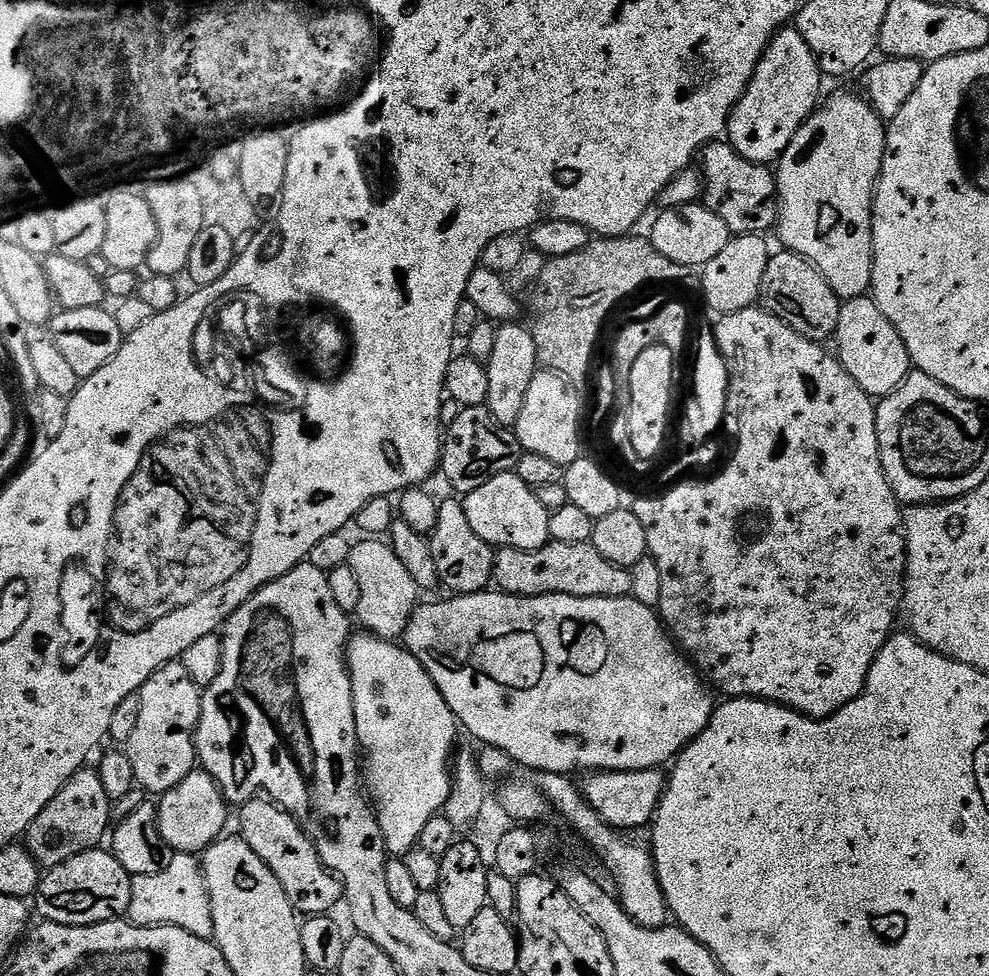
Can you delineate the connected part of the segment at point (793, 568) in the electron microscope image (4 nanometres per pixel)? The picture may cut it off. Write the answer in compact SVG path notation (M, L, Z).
M759 306L754 312L739 310L737 313L727 313L724 324L720 326L720 342L723 345L724 352L727 352L725 362L731 364L732 372L732 385L728 387L731 401L726 402L722 428L729 437L734 434L738 434L740 437L740 452L738 456L734 456L736 463L728 469L727 475L721 476L720 480L709 485L708 488L689 487L685 483L677 483L667 489L669 492L665 496L656 496L653 500L640 500L637 504L634 504L634 510L638 514L638 522L642 522L642 526L646 529L648 555L654 558L654 562L658 562L658 570L662 574L662 598L660 599L658 615L665 629L670 633L671 639L683 649L687 659L702 673L703 679L711 687L713 684L718 691L725 692L723 694L725 697L766 700L769 704L781 704L787 708L793 708L795 712L810 716L813 720L826 720L838 710L842 710L842 706L846 706L851 700L860 696L860 691L868 680L870 666L874 662L874 658L880 653L884 643L888 641L888 637L893 635L894 627L892 628L892 623L896 620L896 612L898 616L901 611L904 598L904 570L908 567L908 549L904 542L902 505L896 499L894 490L886 478L884 467L880 461L878 430L876 429L876 404L873 397L868 396L862 390L862 386L858 386L858 382L854 382L854 378L850 378L850 374L846 374L846 370L841 366L839 359L829 349L829 353L824 349L827 347L823 343L802 338L797 332L790 330L790 326L786 326L786 322L782 322L778 317L765 312L763 307Z

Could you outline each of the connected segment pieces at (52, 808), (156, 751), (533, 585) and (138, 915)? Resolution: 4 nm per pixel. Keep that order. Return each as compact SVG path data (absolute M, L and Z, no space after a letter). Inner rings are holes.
M92 766L81 768L58 794L54 794L50 806L46 806L46 810L34 818L26 833L28 853L36 859L41 869L47 870L78 854L89 852L91 848L100 848L113 823L113 803L110 798L106 798L99 771Z
M172 660L157 670L141 686L138 693L140 709L134 734L130 734L126 751L134 766L137 785L145 793L163 794L186 778L198 764L195 734L200 721L202 689L180 660Z
M549 542L533 552L499 549L492 578L495 587L510 596L566 594L578 598L622 598L632 595L631 571L614 566L614 562L606 562L606 558L602 558L591 544L566 546L566 542Z
M177 852L166 870L132 877L127 919L139 928L177 928L203 940L212 940L214 914L201 861L193 853Z

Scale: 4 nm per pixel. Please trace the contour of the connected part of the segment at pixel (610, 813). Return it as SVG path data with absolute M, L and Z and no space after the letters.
M663 767L629 772L594 772L583 777L583 796L602 822L617 830L647 829L656 819L656 808L664 797L666 772Z

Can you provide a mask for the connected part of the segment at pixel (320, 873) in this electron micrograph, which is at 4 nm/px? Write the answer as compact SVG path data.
M267 798L248 800L245 804L239 805L238 812L240 812L239 839L244 840L246 846L250 846L250 850L254 850L254 854L258 854L258 858L262 858L262 862L266 862L266 866L270 866L274 878L278 878L278 882L282 882L282 890L286 890L286 898L290 898L297 913L303 914L305 917L322 916L331 913L333 911L331 908L336 903L339 905L343 901L343 884L321 862L320 855L316 853L312 841L308 839L308 835L291 814L281 810Z

